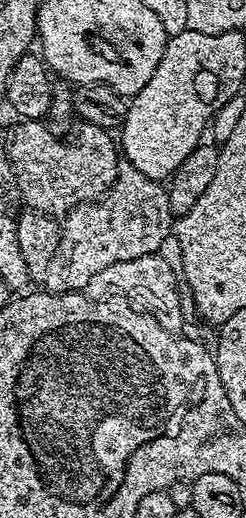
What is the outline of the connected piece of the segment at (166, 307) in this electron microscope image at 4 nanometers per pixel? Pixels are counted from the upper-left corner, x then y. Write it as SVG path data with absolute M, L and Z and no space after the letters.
M157 252L138 256L134 260L110 264L110 268L102 268L102 272L90 276L86 293L89 298L104 300L109 297L110 292L119 292L145 314L158 320L162 328L176 332L184 322L184 306L180 303L180 290L176 287L176 278L178 282L177 271L170 264L166 264L166 260L162 260L162 256Z

